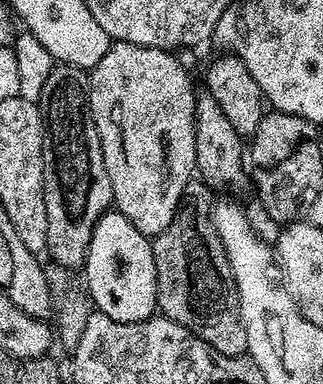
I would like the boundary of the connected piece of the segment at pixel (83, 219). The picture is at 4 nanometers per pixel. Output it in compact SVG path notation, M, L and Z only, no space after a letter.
M54 63L39 101L45 120L43 138L43 202L47 202L47 256L54 264L77 270L85 263L93 228L113 204L111 178L103 166L103 150L89 109L89 73Z

